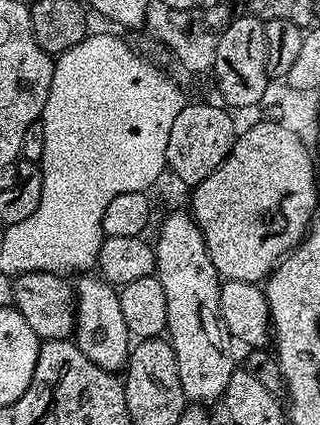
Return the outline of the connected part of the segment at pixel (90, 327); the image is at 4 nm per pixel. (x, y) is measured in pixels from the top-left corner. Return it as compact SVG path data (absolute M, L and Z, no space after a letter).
M83 274L74 281L75 289L75 331L73 343L101 370L122 373L127 367L127 357L131 355L133 337L125 326L121 314L121 302L118 291L106 280L95 274Z

